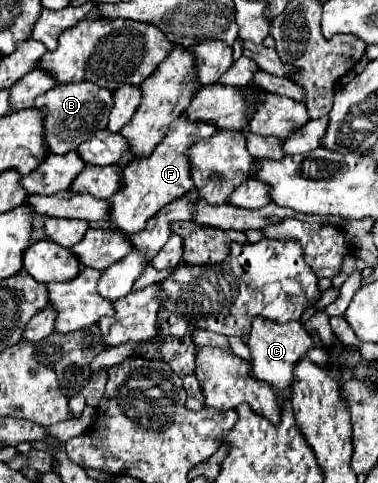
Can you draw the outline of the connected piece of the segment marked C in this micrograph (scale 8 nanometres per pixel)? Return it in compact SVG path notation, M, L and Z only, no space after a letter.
M255 317L253 325L251 325L251 331L243 341L251 351L251 361L249 361L251 375L255 375L257 379L261 379L261 381L265 381L265 383L269 383L269 385L273 385L277 389L289 387L289 383L293 381L293 365L307 351L309 351L308 357L313 363L321 363L321 365L327 363L327 355L325 355L325 351L321 347L314 346L309 350L309 347L313 345L313 339L299 321L279 325L279 323L269 323L269 319Z

